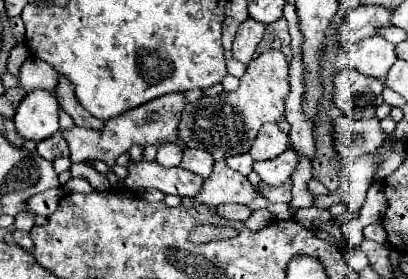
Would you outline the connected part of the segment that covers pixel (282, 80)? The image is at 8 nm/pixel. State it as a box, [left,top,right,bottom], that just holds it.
[180,50,290,160]

